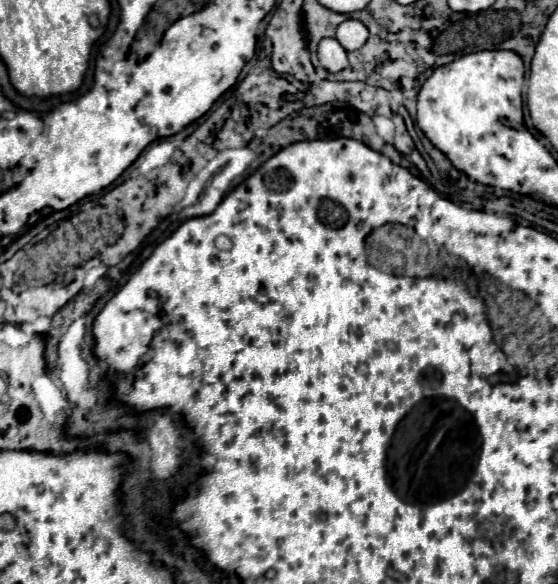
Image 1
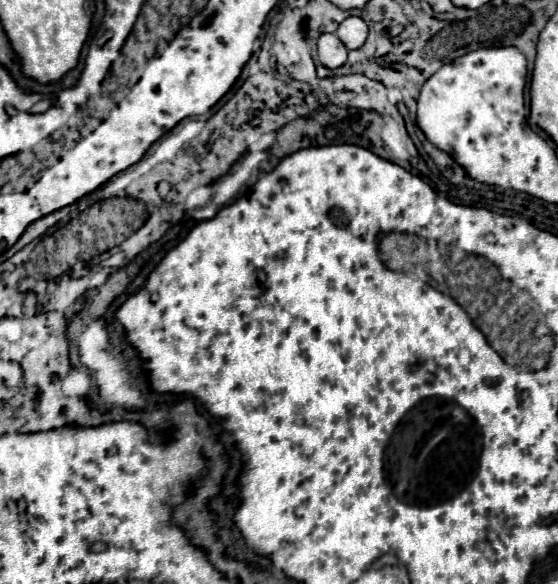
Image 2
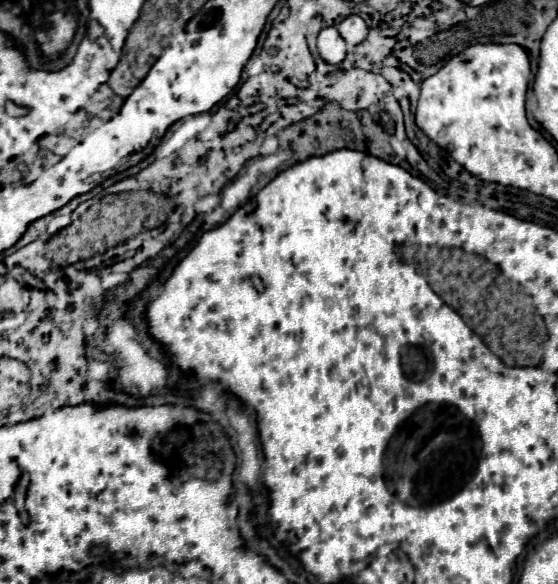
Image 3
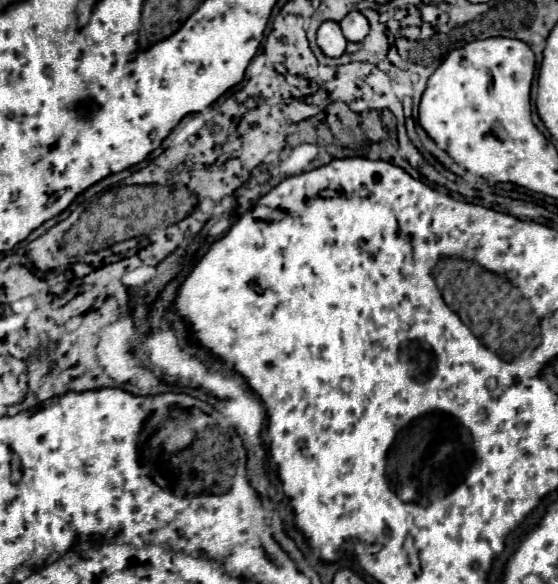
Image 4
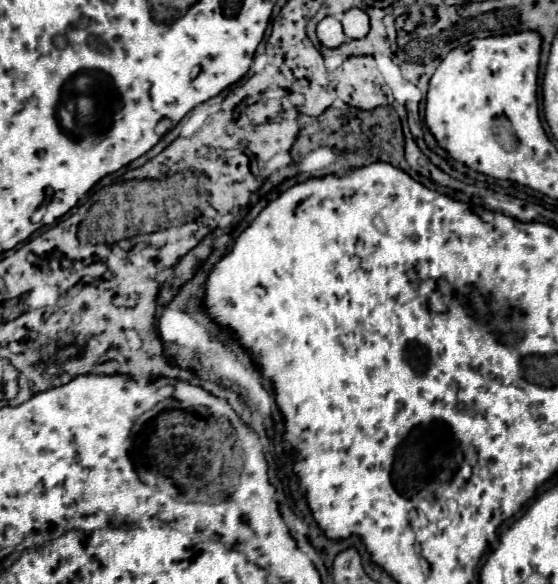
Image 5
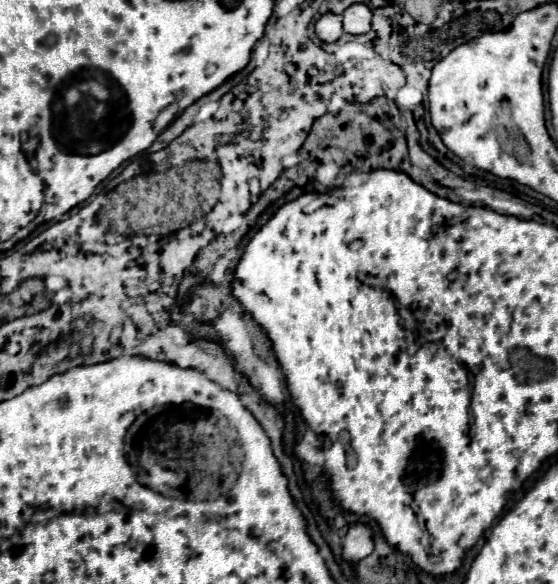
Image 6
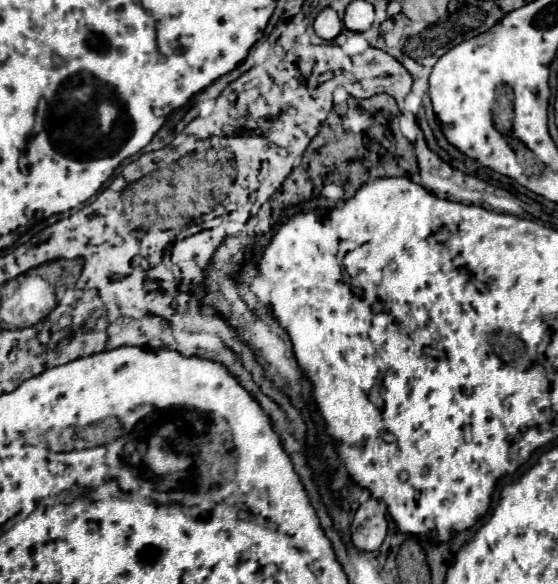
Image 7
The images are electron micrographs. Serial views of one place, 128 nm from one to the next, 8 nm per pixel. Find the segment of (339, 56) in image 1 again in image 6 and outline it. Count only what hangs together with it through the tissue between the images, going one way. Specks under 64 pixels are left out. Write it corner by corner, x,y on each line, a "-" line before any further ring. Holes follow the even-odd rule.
328,12
324,14
318,22
316,22
316,36
322,40
322,42
336,42
340,36
344,34
342,30
342,20
340,16

